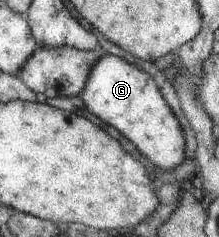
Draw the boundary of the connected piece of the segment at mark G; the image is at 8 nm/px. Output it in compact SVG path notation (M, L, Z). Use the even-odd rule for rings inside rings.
M103 52L90 68L79 98L88 112L118 130L156 169L170 172L185 158L184 138L176 116L158 89L148 73Z

